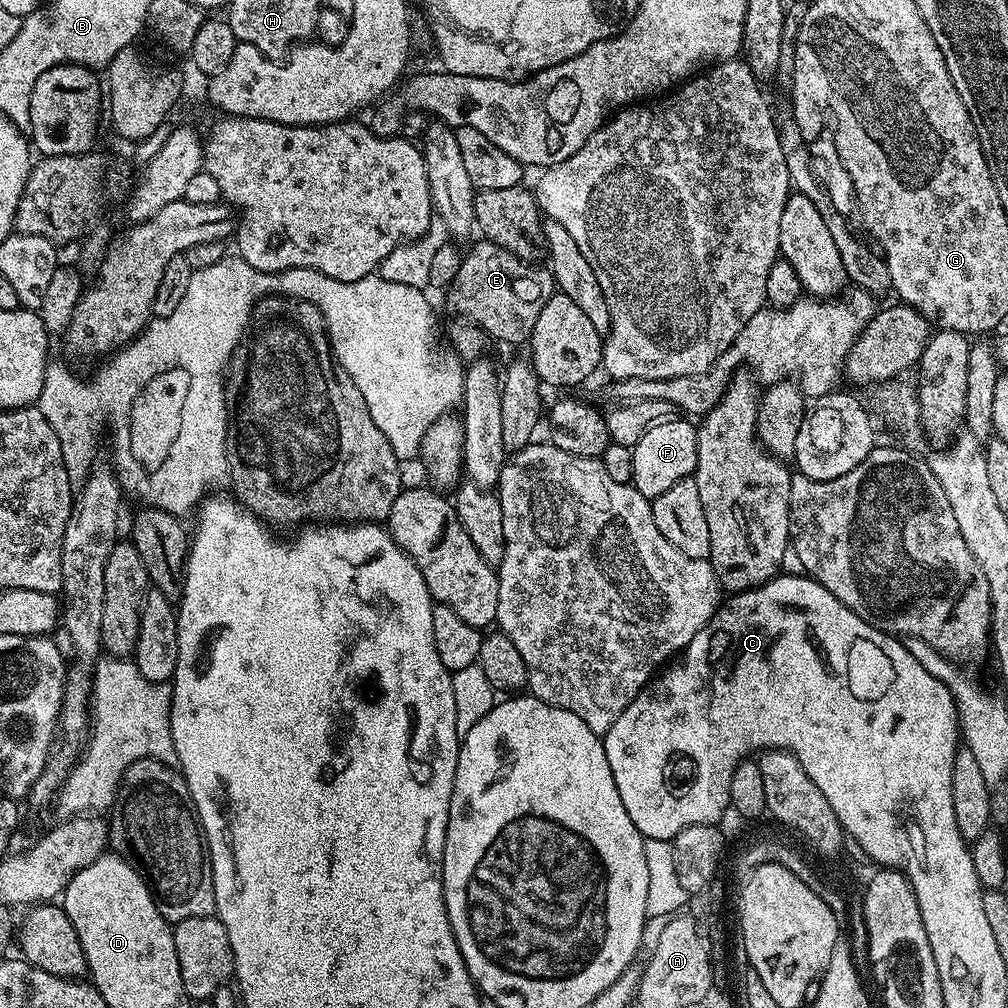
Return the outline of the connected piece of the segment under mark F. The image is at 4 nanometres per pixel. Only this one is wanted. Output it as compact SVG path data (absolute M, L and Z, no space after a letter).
M688 418L658 422L658 426L650 426L650 430L646 430L646 434L642 434L631 449L634 466L631 485L638 490L638 494L654 501L662 490L670 490L674 482L695 473L698 460L697 425Z

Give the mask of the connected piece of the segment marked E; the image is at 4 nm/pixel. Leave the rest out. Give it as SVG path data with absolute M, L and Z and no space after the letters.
M483 238L477 241L469 252L463 253L460 269L447 293L455 315L479 326L493 341L531 341L534 322L538 322L542 306L546 306L554 291L552 273L539 263L519 260L494 242Z

